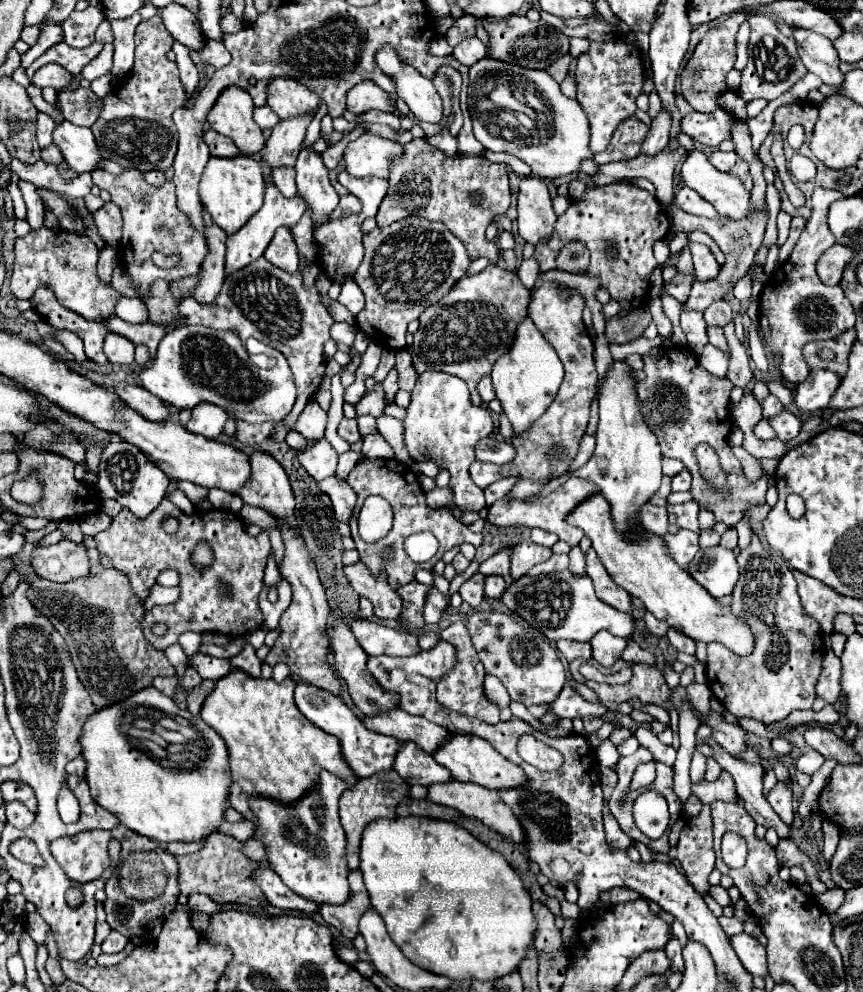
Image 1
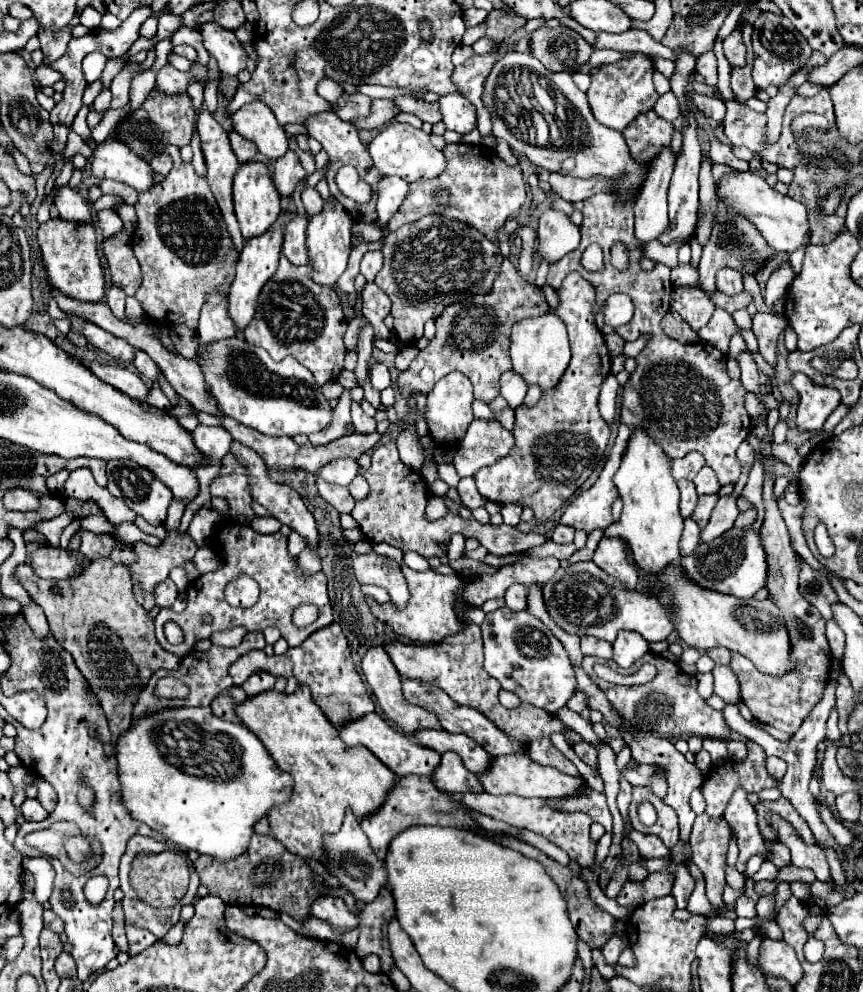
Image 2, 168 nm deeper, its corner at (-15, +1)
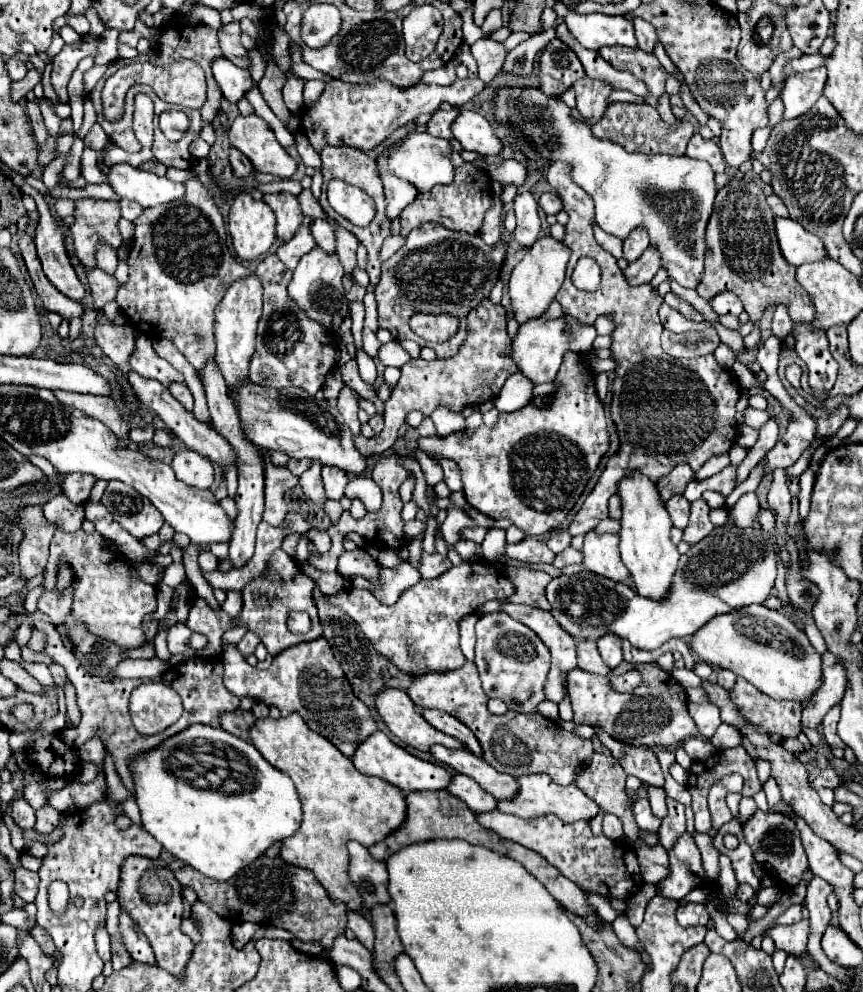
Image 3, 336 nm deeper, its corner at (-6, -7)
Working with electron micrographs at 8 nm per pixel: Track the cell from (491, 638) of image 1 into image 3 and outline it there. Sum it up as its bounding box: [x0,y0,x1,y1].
[474,610,550,712]

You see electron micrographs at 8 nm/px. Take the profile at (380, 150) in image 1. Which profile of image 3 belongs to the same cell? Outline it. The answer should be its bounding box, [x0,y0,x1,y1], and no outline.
[388,132,454,192]

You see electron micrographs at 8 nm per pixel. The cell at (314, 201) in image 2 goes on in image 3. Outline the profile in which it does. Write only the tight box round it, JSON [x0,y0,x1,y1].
[302,218,336,254]

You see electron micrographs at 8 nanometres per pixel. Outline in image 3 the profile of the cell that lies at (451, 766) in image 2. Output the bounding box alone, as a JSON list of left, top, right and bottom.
[448,774,498,814]

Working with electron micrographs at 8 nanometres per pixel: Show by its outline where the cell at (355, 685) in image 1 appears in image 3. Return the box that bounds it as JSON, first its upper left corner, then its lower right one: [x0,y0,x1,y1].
[376,688,464,752]

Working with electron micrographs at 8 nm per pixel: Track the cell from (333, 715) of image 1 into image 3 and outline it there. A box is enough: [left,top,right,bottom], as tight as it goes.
[352,732,454,792]

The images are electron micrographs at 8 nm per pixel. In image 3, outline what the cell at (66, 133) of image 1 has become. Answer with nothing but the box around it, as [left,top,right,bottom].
[108,164,186,208]

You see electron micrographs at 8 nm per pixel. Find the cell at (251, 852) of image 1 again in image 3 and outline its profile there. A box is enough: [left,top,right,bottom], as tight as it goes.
[347,912,374,952]

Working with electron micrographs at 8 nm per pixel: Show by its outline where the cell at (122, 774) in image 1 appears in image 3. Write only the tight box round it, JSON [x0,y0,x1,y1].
[132,724,302,880]

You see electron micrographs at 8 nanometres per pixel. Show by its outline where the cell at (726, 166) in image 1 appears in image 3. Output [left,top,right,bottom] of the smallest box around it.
[686,134,726,172]

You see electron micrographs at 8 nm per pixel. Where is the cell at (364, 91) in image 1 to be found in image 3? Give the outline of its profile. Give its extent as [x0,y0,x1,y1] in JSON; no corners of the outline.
[428,108,458,140]

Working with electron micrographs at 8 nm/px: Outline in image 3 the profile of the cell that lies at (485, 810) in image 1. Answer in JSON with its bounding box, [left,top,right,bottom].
[478,810,644,900]

